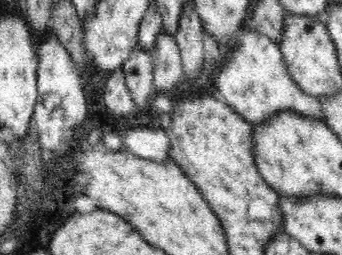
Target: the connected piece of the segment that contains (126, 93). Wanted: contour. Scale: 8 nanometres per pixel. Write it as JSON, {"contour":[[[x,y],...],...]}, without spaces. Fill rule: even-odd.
{"contour":[[[117,67],[107,80],[104,91],[106,110],[112,117],[130,118],[137,111],[130,89],[125,81],[123,67]]]}

